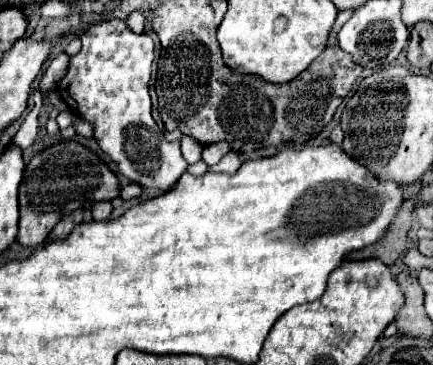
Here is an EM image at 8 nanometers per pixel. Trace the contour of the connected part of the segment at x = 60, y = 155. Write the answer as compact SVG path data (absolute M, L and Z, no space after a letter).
M59 141L37 153L25 169L19 187L19 233L21 245L41 245L61 217L79 209L85 201L111 201L119 197L119 181L111 169L77 141Z

